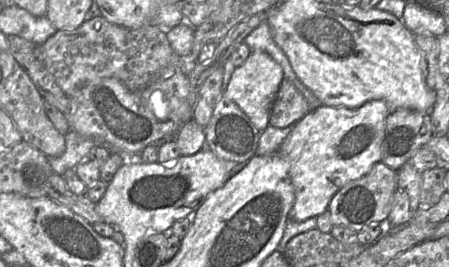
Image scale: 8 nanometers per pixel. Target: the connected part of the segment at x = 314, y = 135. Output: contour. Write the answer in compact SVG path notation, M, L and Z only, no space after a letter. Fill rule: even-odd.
M371 100L358 108L320 105L294 124L278 149L290 162L289 175L295 191L289 219L305 221L322 214L336 192L381 161L386 118L391 111L384 100Z

